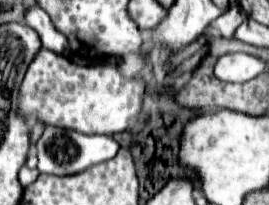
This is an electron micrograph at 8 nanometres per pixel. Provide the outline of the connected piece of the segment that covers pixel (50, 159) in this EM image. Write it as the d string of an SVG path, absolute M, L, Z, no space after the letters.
M46 126L44 134L36 142L38 150L38 172L50 174L50 176L72 176L80 174L96 164L102 164L116 156L120 150L118 142L112 136L98 136L98 134L82 134L76 130L66 130L58 126Z

